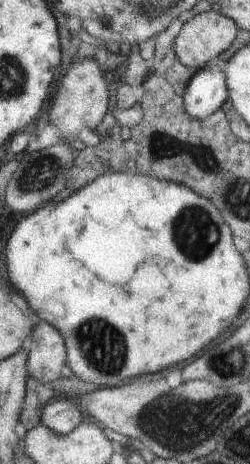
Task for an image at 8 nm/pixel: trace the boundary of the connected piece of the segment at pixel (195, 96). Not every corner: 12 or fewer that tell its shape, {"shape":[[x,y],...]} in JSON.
{"shape":[[212,61],[185,84],[182,106],[203,119],[226,100],[223,72]]}

